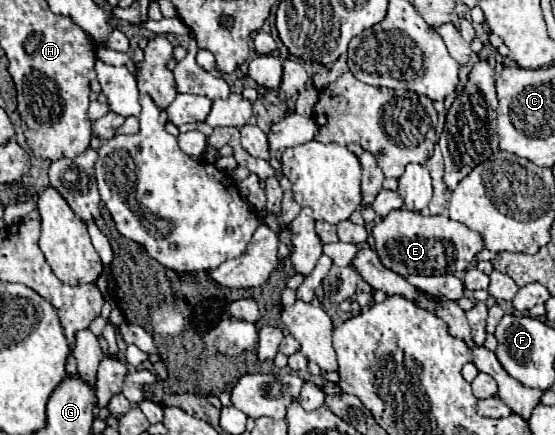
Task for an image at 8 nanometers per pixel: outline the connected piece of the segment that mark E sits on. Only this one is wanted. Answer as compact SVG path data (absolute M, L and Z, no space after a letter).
M396 209L394 213L388 213L374 229L372 229L372 237L376 241L376 253L380 257L380 261L392 269L394 273L406 277L412 273L418 275L440 275L440 273L462 273L470 267L472 261L476 261L476 255L484 249L484 241L482 237L468 229L466 225L448 219L448 215L436 215L436 217L424 217L420 213L412 213L408 209Z

